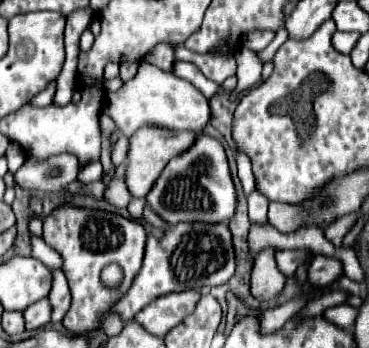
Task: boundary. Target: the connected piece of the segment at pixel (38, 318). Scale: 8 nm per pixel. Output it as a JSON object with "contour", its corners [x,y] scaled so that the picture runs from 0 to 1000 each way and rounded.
{"contour":[[[103,862],[98,874],[76,879],[65,891],[65,914],[70,914],[70,948],[87,954],[87,948],[103,948],[108,937],[130,931],[136,925],[136,908],[141,908],[141,879],[136,879],[136,862]]]}

